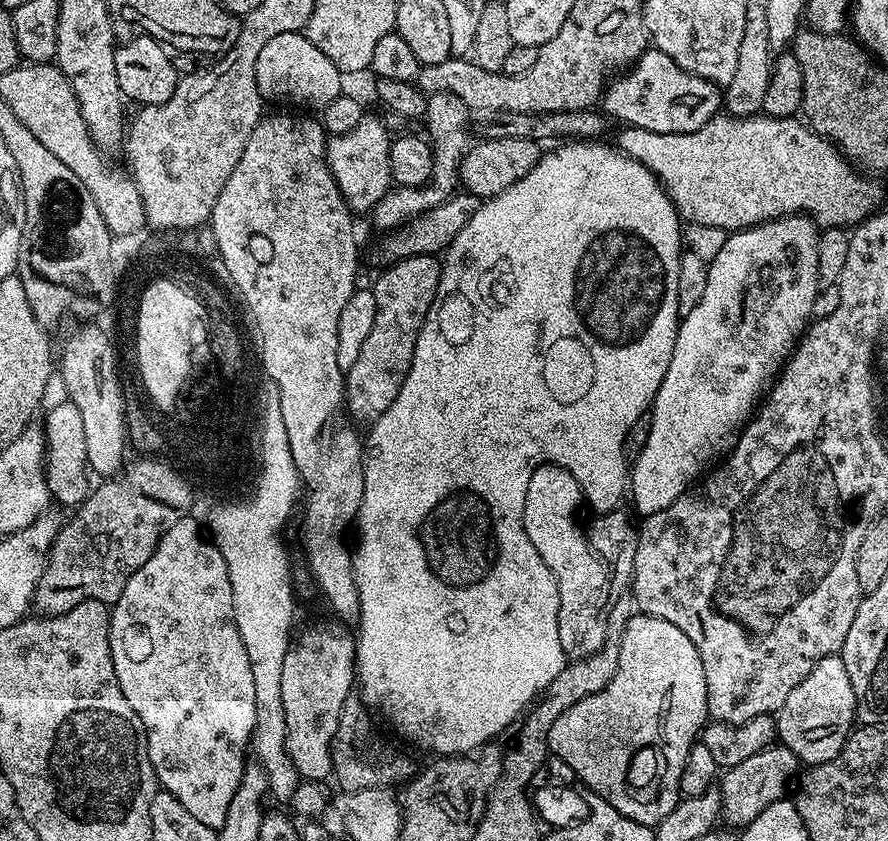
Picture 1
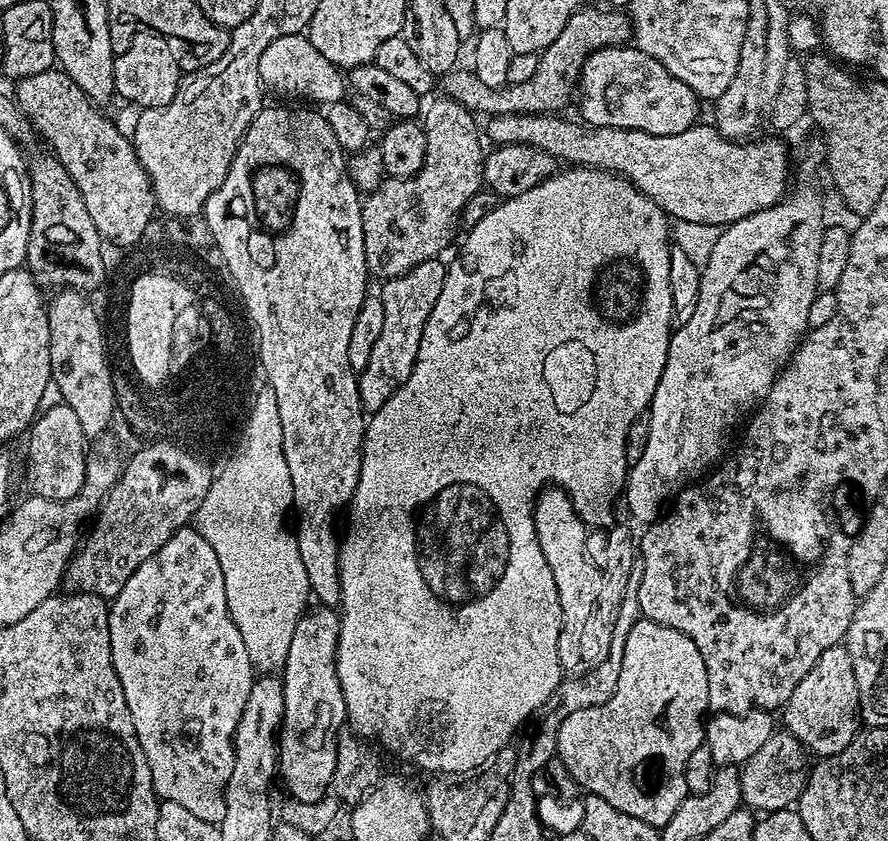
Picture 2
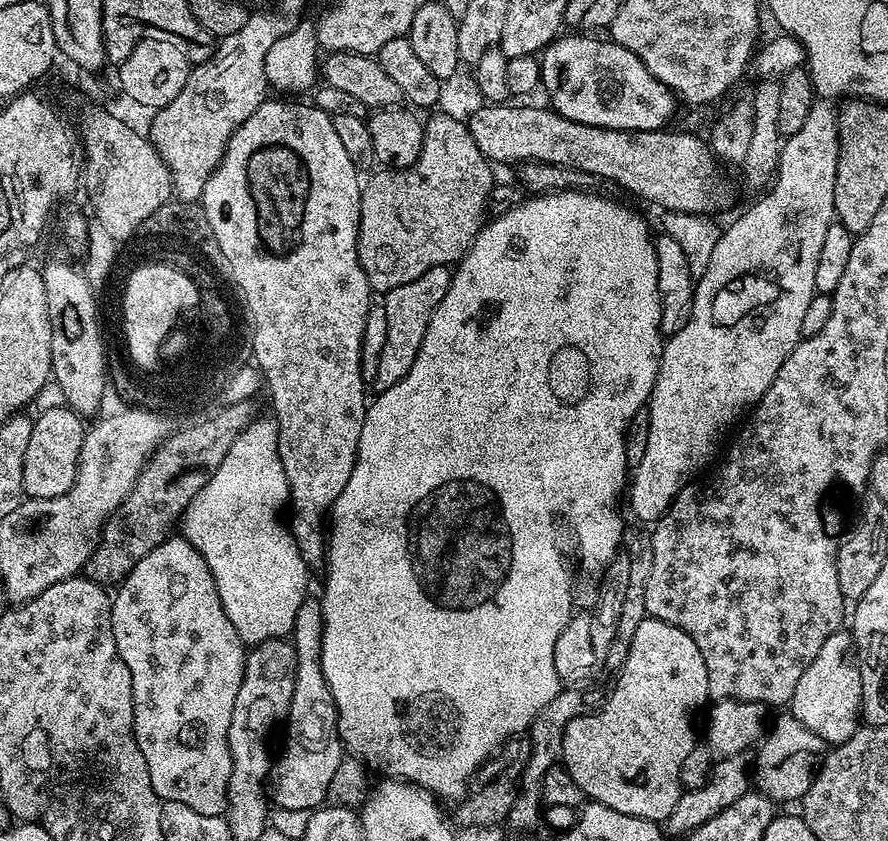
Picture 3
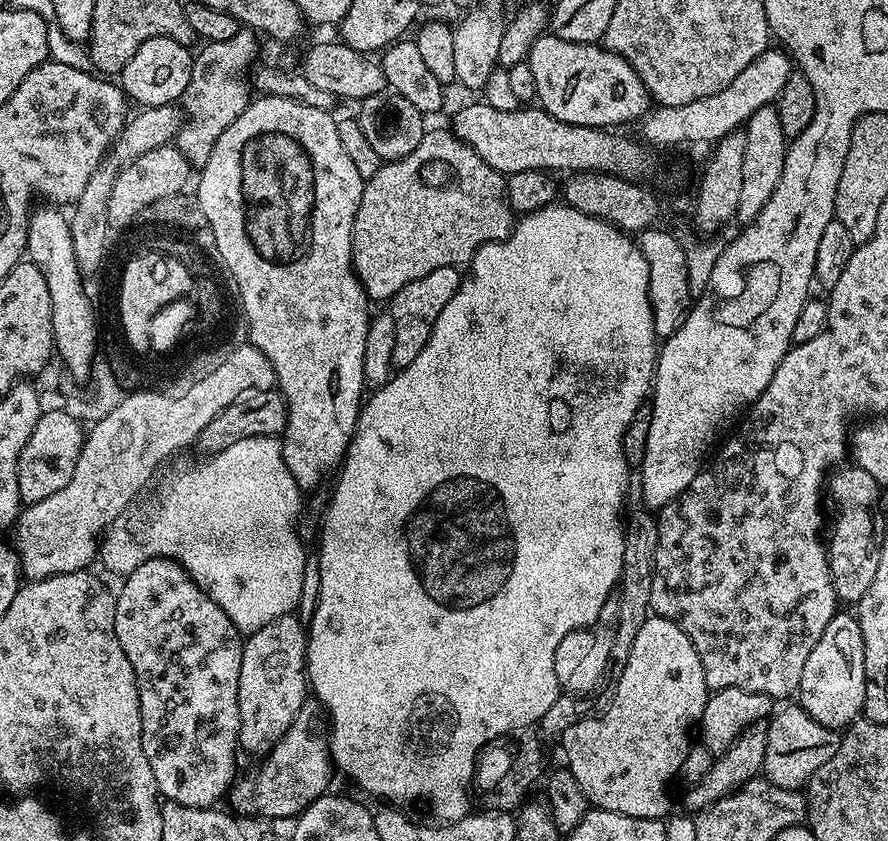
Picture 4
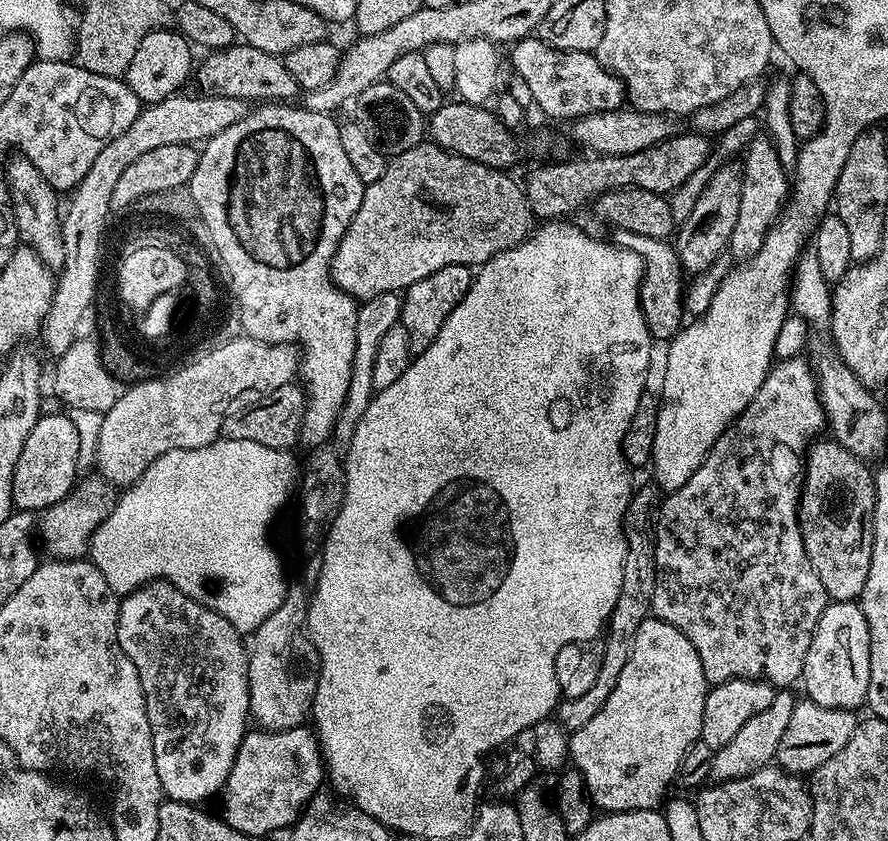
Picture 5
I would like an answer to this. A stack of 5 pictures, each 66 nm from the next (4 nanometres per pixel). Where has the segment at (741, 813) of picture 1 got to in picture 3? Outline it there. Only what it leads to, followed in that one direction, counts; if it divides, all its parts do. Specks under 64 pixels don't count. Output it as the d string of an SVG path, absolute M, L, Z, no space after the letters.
M784 714L777 720L775 717L754 755L754 784L758 791L773 802L799 802L804 799L806 790L810 790L812 779L816 777L816 769L826 755L826 745L822 738L818 738L818 734L806 730L806 726L798 722L798 718Z

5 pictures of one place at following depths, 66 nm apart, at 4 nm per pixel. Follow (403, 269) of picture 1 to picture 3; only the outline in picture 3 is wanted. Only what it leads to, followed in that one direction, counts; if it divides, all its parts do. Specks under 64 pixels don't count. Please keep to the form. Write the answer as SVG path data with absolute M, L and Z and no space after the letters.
M434 266L426 270L426 274L414 278L414 282L406 282L406 286L398 286L383 293L382 303L386 310L386 346L382 346L382 354L378 360L374 381L377 389L394 386L402 378L406 378L410 366L414 366L414 358L418 358L422 338L426 338L426 326L430 326L434 310L438 310L442 298L446 298L446 290L450 290L452 274L451 267Z

